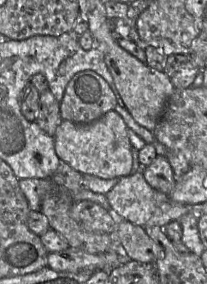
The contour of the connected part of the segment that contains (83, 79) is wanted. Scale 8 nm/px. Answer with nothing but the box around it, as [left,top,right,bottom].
[59,70,118,124]

